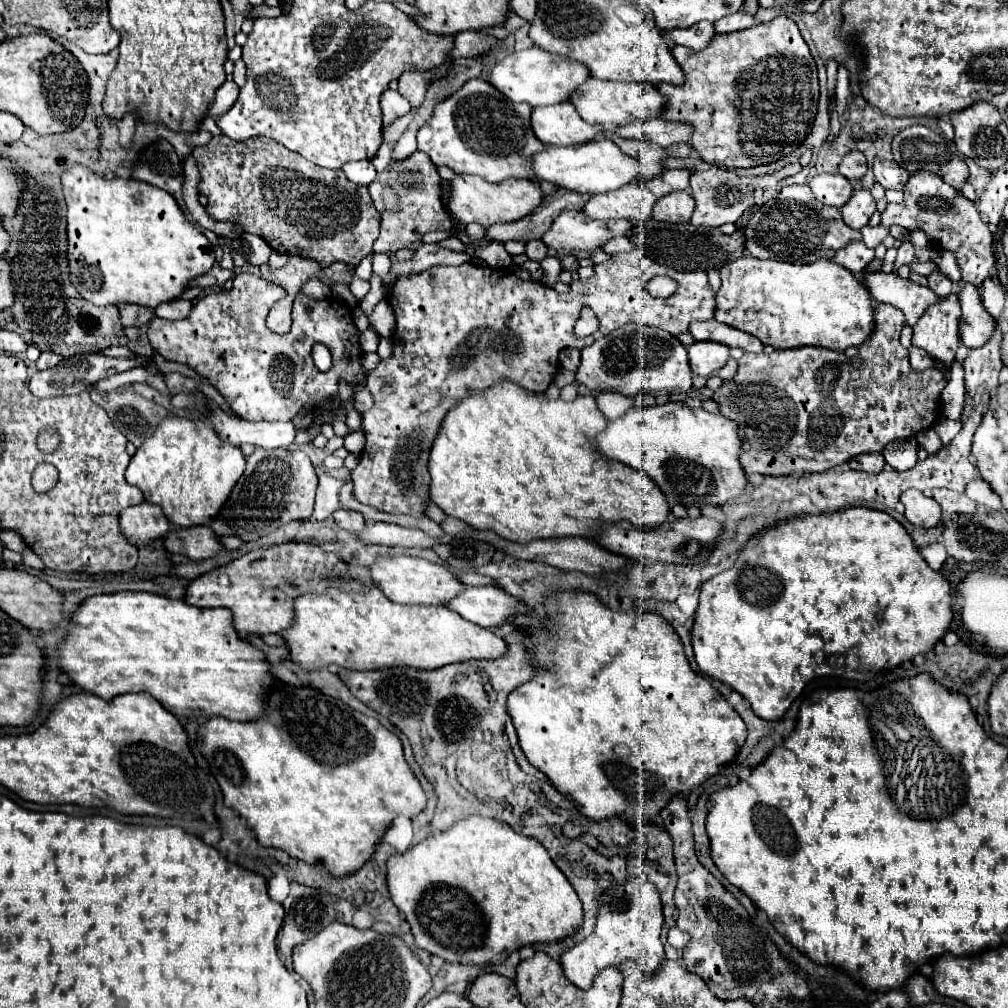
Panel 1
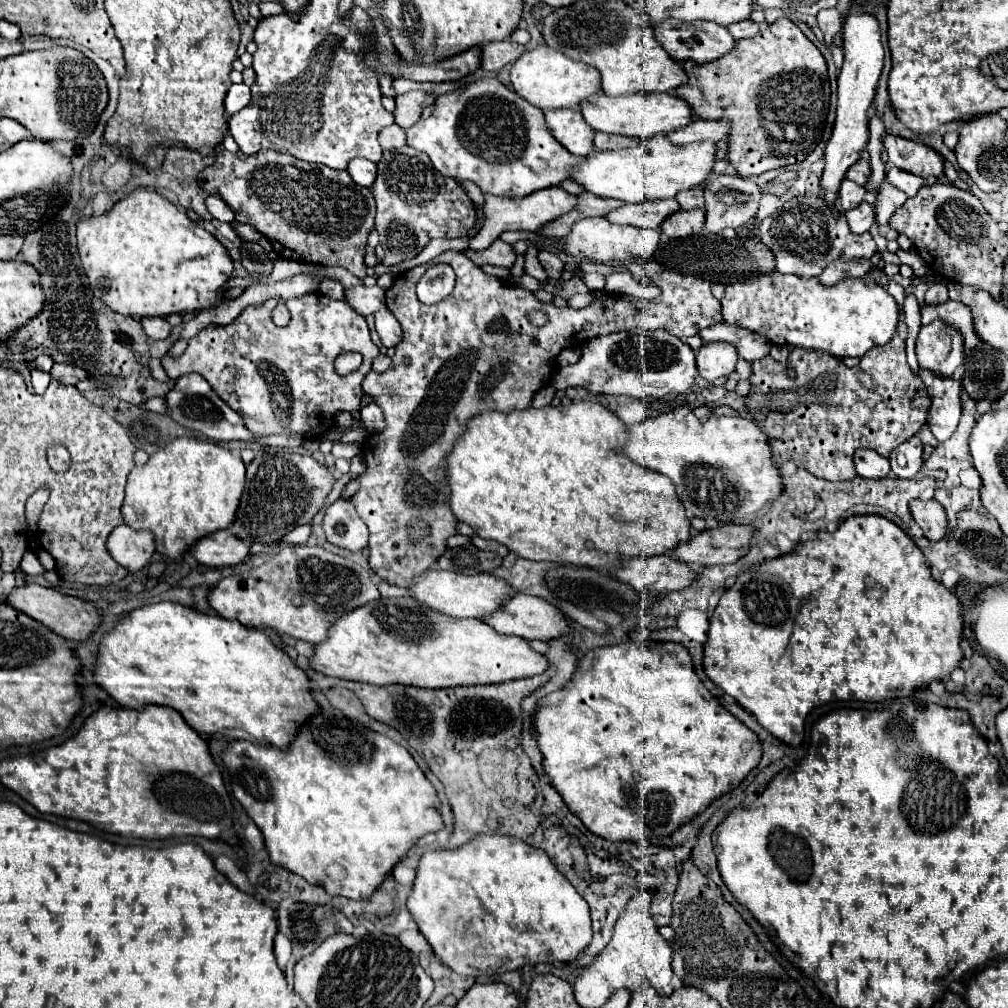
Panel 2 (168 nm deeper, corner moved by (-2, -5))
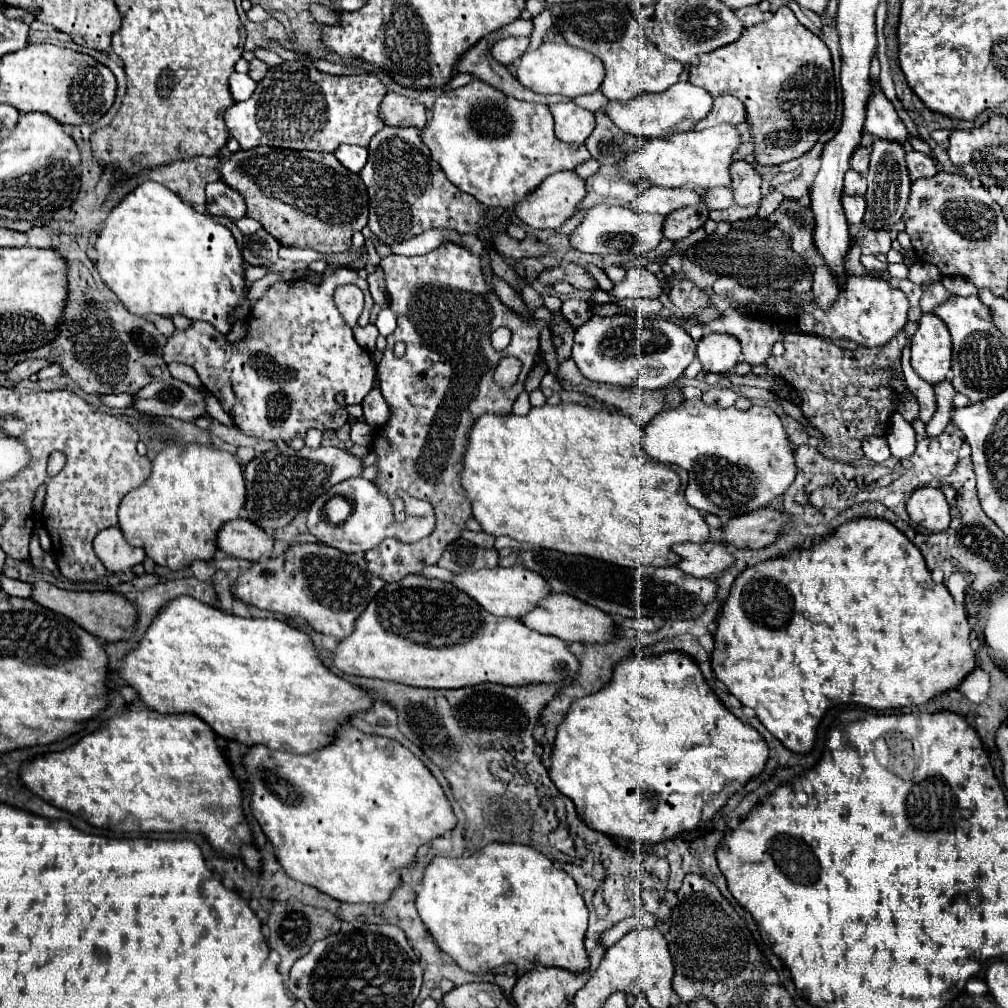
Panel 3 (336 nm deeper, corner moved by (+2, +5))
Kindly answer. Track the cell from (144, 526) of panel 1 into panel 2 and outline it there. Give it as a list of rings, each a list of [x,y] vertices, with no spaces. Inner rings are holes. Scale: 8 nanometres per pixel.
[[[120,525],[108,537],[108,551],[130,573],[140,571],[156,553],[154,535],[150,531],[136,531],[128,525]]]

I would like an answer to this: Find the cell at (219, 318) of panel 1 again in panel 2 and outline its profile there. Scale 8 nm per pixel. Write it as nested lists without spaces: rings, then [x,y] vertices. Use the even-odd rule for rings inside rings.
[[[322,293],[304,295],[300,299],[288,299],[286,307],[292,319],[286,327],[278,327],[272,321],[272,309],[278,299],[270,299],[258,307],[246,307],[230,325],[208,325],[196,337],[188,341],[182,357],[174,359],[170,355],[162,357],[162,367],[170,379],[178,379],[186,373],[200,373],[216,395],[242,415],[244,425],[256,435],[280,435],[280,433],[300,433],[302,437],[316,437],[326,431],[332,417],[340,411],[358,411],[362,403],[362,381],[370,373],[374,357],[378,357],[378,347],[372,343],[366,319],[358,315],[346,301],[330,299]],[[358,351],[364,361],[362,365],[346,377],[334,371],[334,359],[340,353]]]

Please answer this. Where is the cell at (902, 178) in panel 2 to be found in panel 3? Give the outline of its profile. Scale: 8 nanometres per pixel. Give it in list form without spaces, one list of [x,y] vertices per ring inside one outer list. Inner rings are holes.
[[[908,151],[906,161],[908,161],[912,181],[916,181],[920,177],[934,177],[938,173],[936,159],[932,159],[932,157],[928,157],[928,155],[920,153],[920,151]]]

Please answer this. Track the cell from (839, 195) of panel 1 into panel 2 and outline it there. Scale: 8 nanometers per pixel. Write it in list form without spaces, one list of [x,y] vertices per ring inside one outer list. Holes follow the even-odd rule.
[[[844,179],[844,183],[840,185],[840,191],[838,191],[838,207],[842,211],[854,209],[864,201],[864,195],[866,195],[866,189],[862,185]]]

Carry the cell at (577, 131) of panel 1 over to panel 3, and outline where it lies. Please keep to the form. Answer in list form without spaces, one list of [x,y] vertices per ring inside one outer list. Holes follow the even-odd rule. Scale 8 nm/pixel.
[[[576,103],[550,105],[554,117],[554,133],[564,143],[584,143],[594,129],[594,115]]]

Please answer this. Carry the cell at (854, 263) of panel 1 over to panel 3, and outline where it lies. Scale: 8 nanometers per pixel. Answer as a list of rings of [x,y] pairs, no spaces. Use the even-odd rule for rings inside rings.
[[[826,265],[816,267],[816,283],[812,283],[812,301],[820,305],[820,309],[830,309],[830,305],[838,297],[838,287],[836,287],[836,277],[830,273]]]

